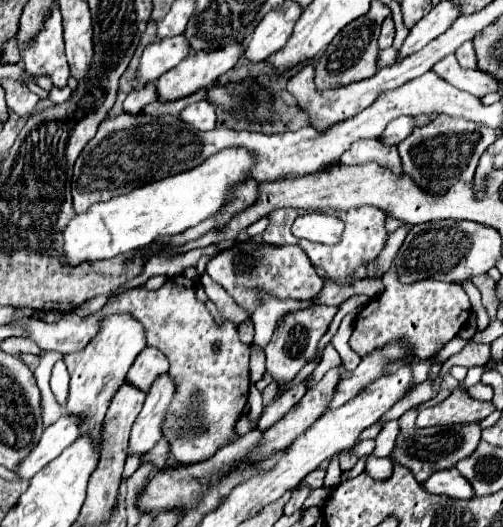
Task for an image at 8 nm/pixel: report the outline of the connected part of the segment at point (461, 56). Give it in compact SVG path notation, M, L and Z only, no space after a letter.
M464 42L455 52L461 68L477 68L477 56L471 42Z

